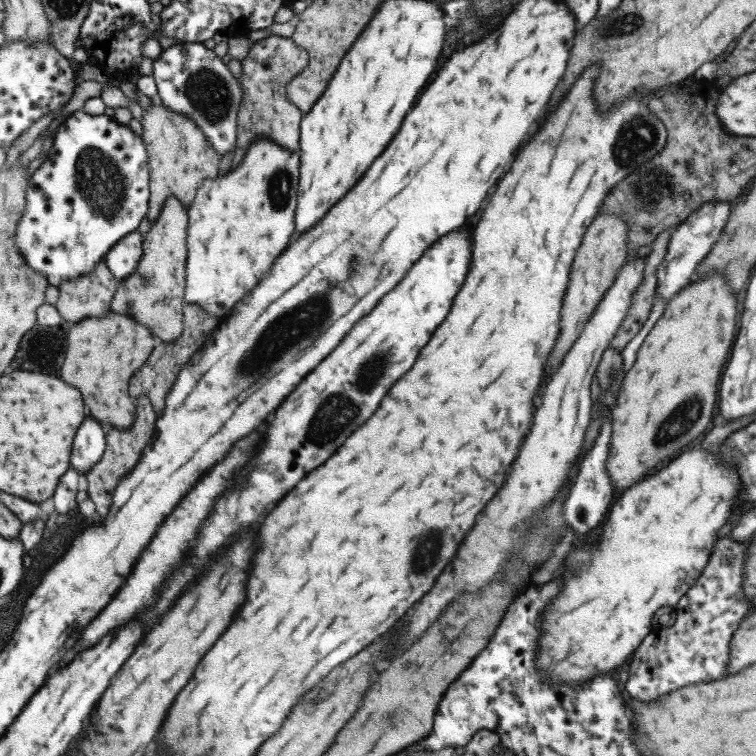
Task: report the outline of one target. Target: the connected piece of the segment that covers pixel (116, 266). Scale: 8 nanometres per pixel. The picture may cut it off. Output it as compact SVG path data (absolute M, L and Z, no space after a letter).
M139 230L131 231L117 240L104 254L106 267L119 282L135 270L142 255L142 239Z

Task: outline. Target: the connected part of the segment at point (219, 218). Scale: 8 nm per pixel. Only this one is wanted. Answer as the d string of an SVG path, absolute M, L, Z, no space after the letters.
M260 138L253 140L247 147L241 162L235 167L230 168L225 174L217 175L212 179L205 179L200 187L197 187L193 200L186 207L188 216L186 230L186 263L184 268L184 303L193 303L207 311L210 315L217 318L223 318L227 313L232 312L235 304L239 303L257 282L262 279L262 276L268 272L273 261L285 250L285 247L295 235L294 227L294 210L296 207L296 190L298 187L298 166L299 166L299 151L290 151L282 146L273 144L271 140Z

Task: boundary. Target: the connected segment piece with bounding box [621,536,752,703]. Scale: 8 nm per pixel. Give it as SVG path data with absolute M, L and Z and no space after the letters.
M731 537L718 538L710 551L707 564L702 568L697 580L686 590L686 593L673 605L675 622L673 625L645 635L639 646L632 652L627 661L627 681L621 690L635 700L652 703L660 696L690 684L715 680L724 674L728 665L729 641L732 632L737 630L741 621L749 615L752 604L742 591L744 572L742 564L746 557L748 539L735 542Z

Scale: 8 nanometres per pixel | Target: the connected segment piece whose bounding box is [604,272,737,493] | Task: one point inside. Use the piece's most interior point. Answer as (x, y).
(666, 398)

